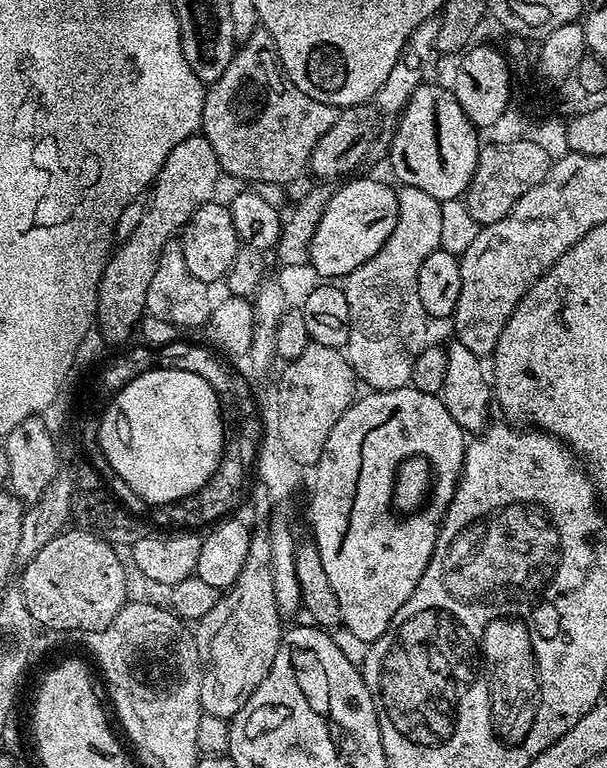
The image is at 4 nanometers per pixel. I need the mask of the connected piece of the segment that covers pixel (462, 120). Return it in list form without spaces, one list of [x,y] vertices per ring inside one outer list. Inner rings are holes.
[[[425,82],[414,90],[410,102],[399,113],[396,133],[392,136],[392,172],[406,188],[417,188],[430,194],[430,198],[438,201],[458,200],[467,193],[470,182],[474,178],[474,170],[478,166],[478,158],[482,147],[478,129],[466,118],[462,106],[458,106],[451,87]]]

